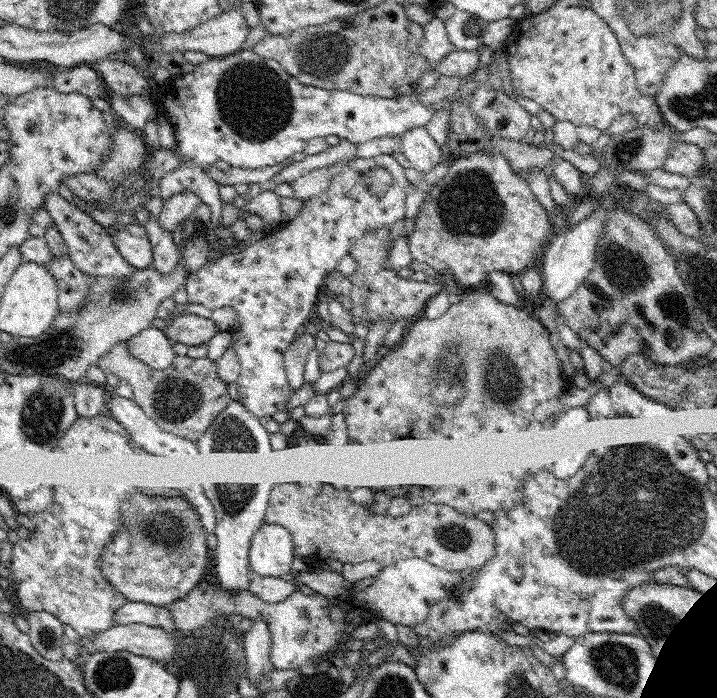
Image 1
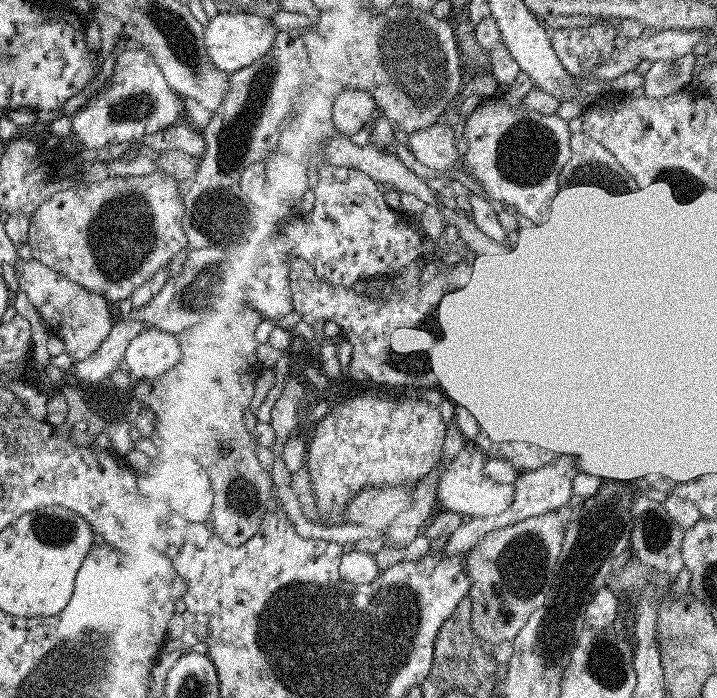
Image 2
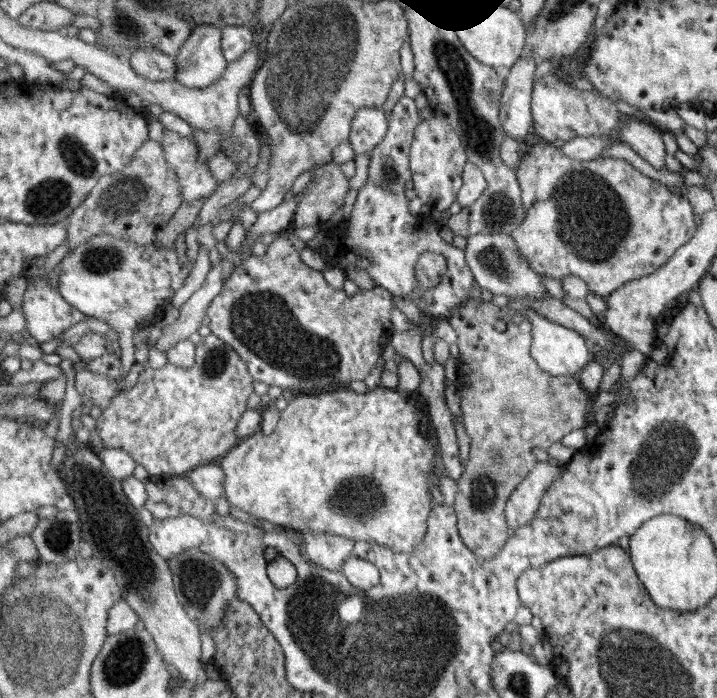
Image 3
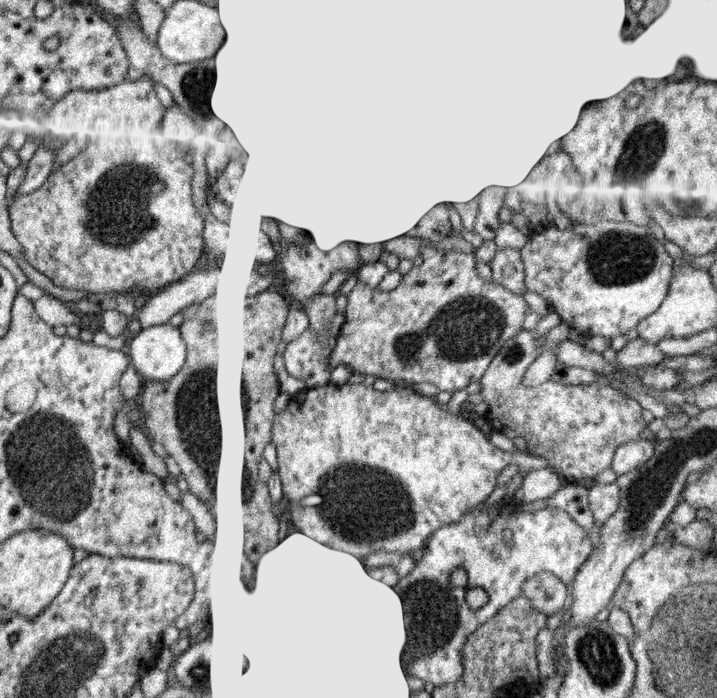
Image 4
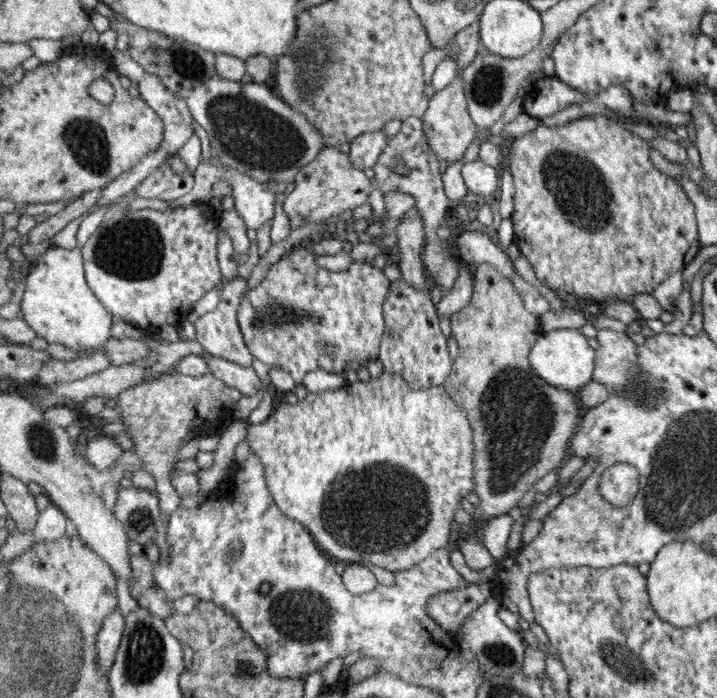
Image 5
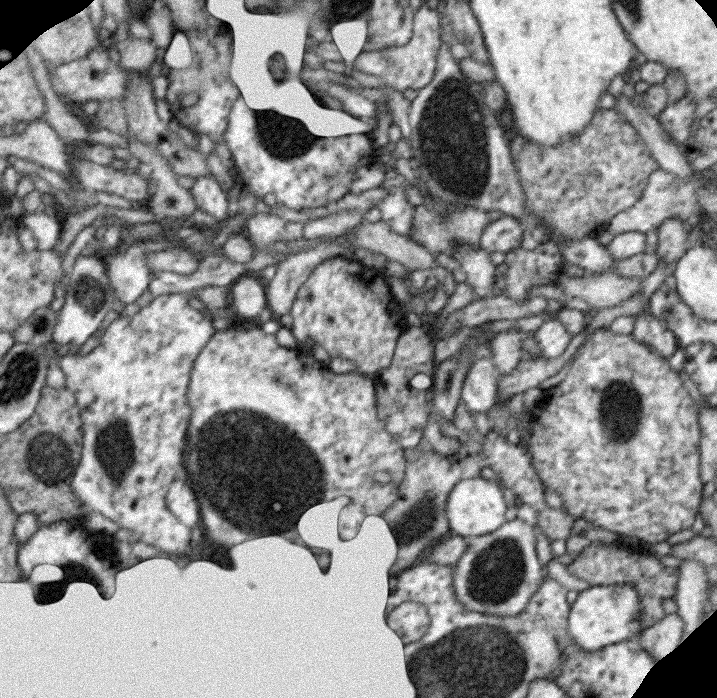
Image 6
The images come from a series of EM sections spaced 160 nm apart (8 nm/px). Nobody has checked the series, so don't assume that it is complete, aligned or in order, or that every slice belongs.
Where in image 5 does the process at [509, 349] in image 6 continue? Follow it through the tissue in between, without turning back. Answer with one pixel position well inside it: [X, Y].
[475, 248]

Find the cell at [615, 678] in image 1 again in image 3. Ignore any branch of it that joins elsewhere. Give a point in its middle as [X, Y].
[521, 683]

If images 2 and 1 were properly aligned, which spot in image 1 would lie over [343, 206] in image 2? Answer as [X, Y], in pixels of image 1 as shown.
[226, 295]

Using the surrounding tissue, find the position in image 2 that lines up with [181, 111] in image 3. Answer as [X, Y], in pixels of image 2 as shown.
[537, 105]

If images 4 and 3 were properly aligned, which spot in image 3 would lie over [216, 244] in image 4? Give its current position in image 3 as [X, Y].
[494, 245]

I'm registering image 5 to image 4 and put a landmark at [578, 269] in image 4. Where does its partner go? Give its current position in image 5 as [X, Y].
[162, 260]

